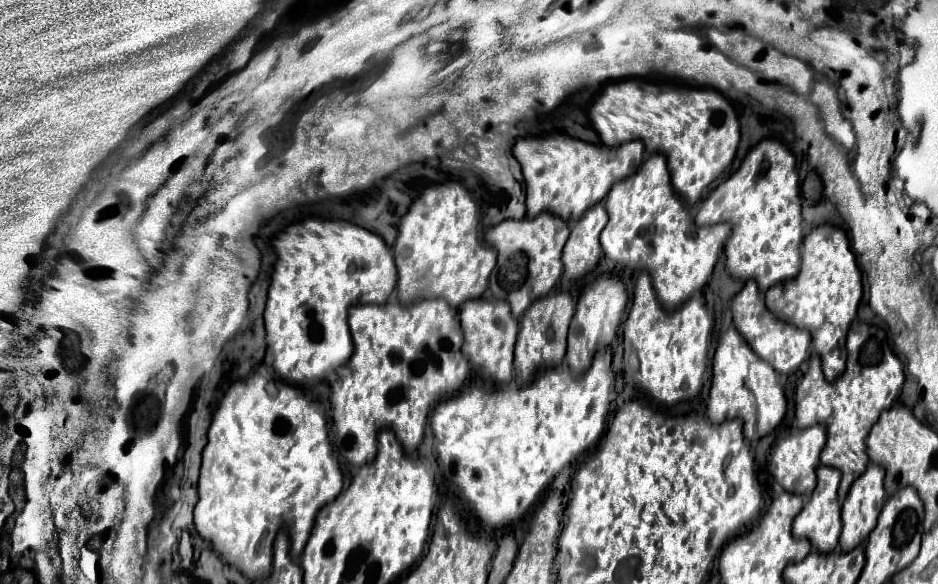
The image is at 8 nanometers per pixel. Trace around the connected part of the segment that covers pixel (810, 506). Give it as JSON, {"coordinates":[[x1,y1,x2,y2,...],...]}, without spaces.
{"coordinates":[[819,465,817,467,817,487,809,499,809,503,801,509,801,513,793,521,795,537,805,537,815,545,815,549,823,549,823,553,831,553,837,547,841,535,841,507,837,501,837,487,839,487,841,473,835,467]]}

